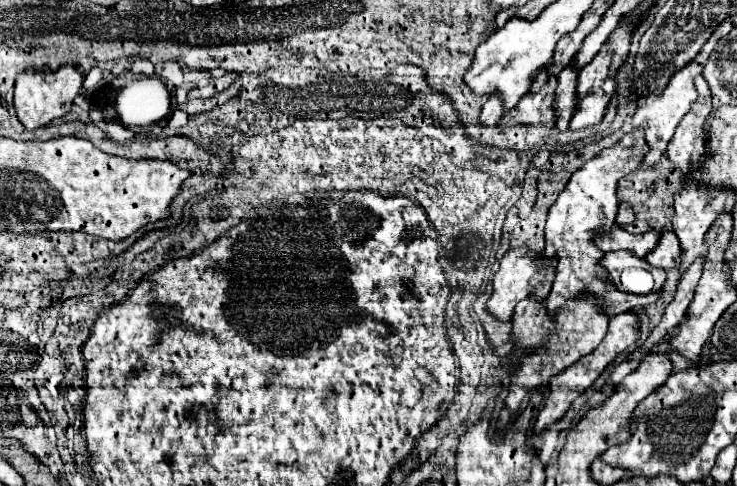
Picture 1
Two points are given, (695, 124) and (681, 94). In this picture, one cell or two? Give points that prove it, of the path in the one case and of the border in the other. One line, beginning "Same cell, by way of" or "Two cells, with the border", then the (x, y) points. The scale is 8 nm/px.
Two cells, with the border (666, 153), (667, 146), (679, 122), (692, 110), (693, 104), (698, 100), (698, 96)

